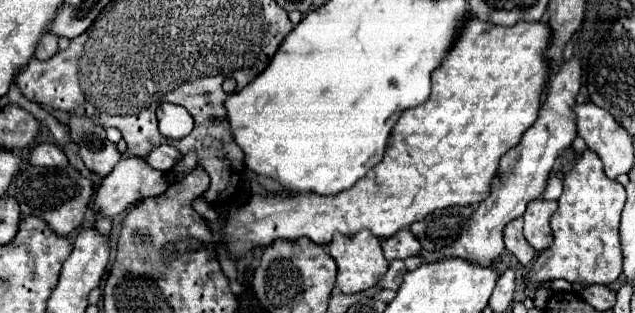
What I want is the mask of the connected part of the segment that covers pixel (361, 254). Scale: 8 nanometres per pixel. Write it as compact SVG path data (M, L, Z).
M368 229L358 231L356 235L344 237L344 235L336 235L332 239L332 243L328 245L330 255L334 257L336 265L338 265L338 279L336 285L342 289L342 293L358 293L358 291L366 291L370 287L374 287L378 283L378 279L388 271L388 261L382 253L382 245L380 239L376 235L372 235Z

